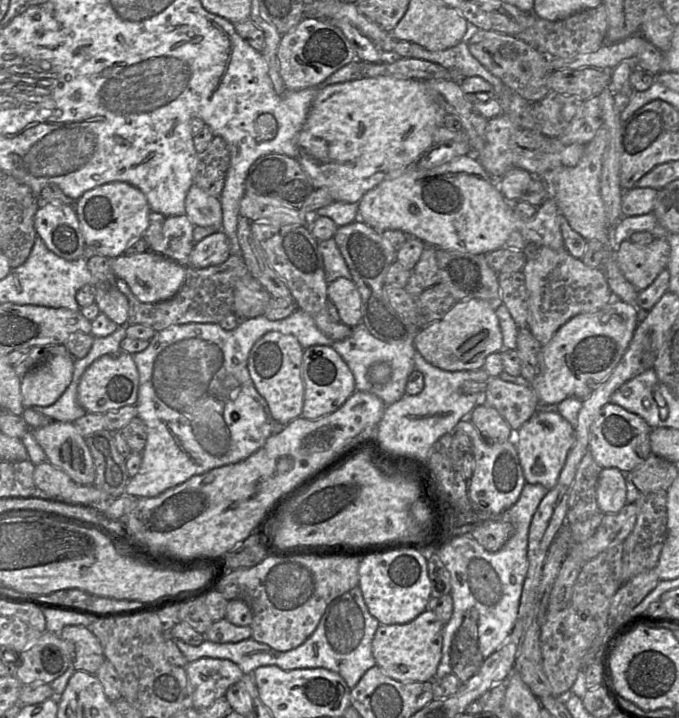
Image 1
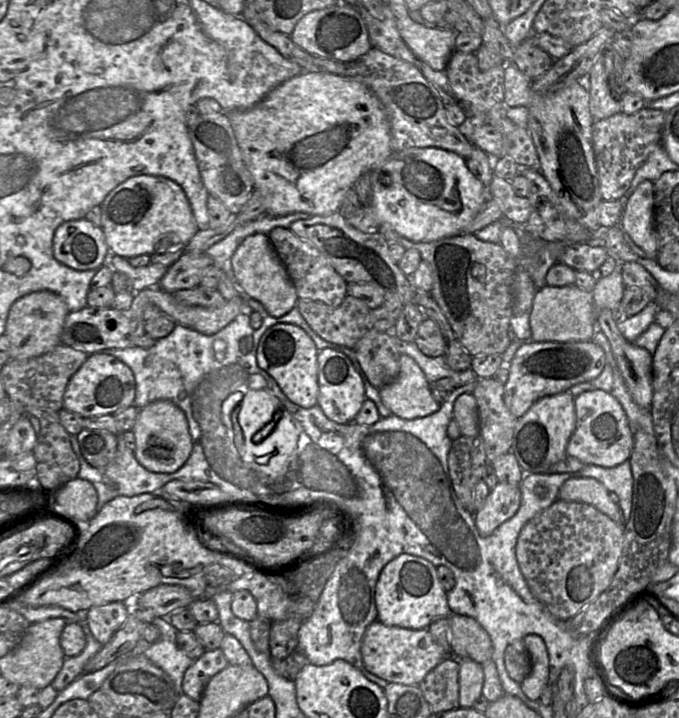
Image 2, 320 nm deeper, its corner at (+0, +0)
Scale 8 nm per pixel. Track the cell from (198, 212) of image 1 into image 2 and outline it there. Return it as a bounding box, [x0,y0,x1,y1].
[231,233,297,317]

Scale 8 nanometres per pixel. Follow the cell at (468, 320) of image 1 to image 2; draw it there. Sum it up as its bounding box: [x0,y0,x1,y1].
[504,339,607,418]

